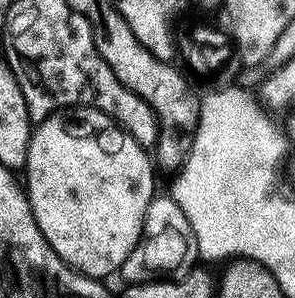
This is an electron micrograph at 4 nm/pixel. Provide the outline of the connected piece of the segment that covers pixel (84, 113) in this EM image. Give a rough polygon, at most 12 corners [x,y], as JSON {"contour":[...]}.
{"contour":[[91,106],[33,127],[26,199],[79,274],[117,275],[156,196]]}

